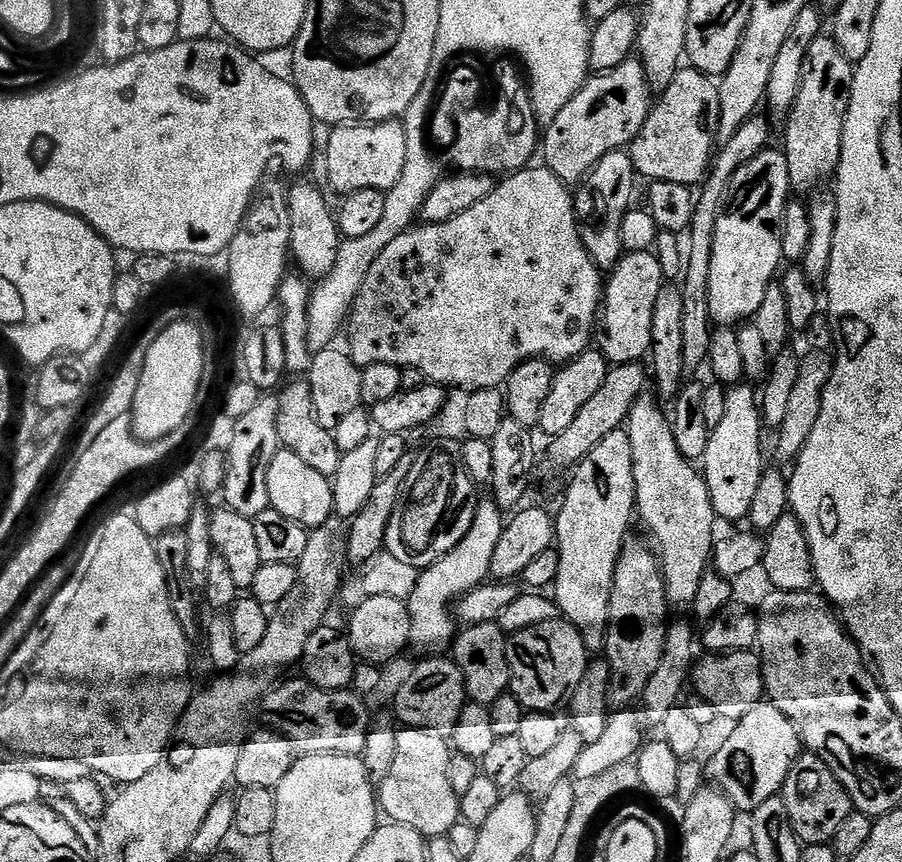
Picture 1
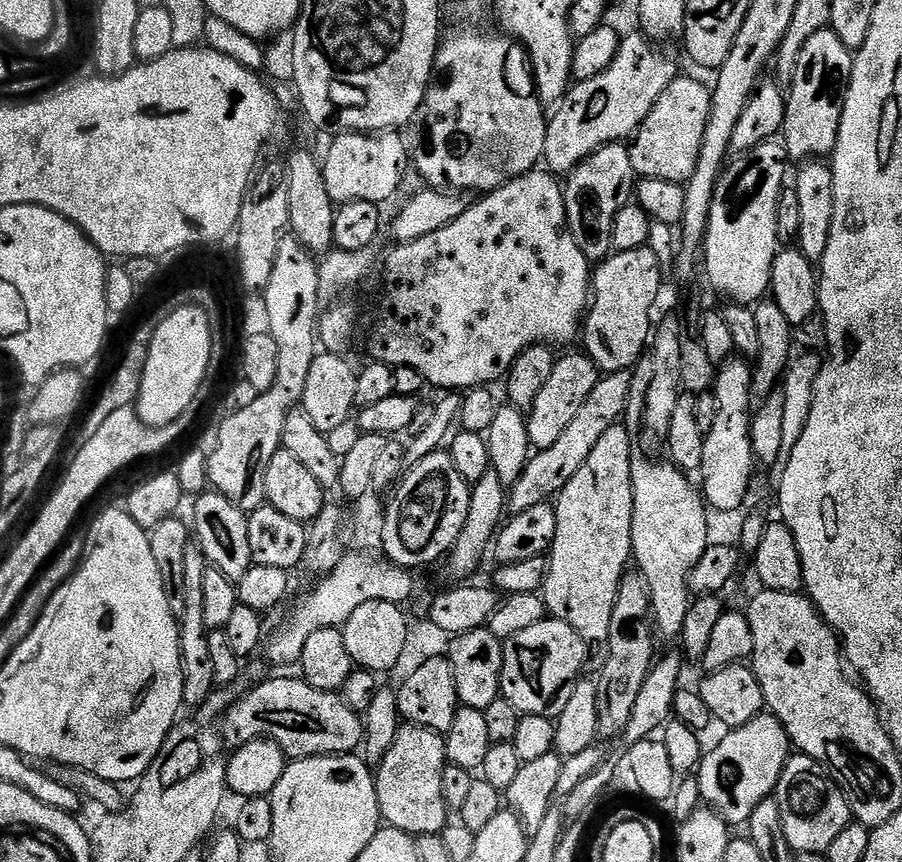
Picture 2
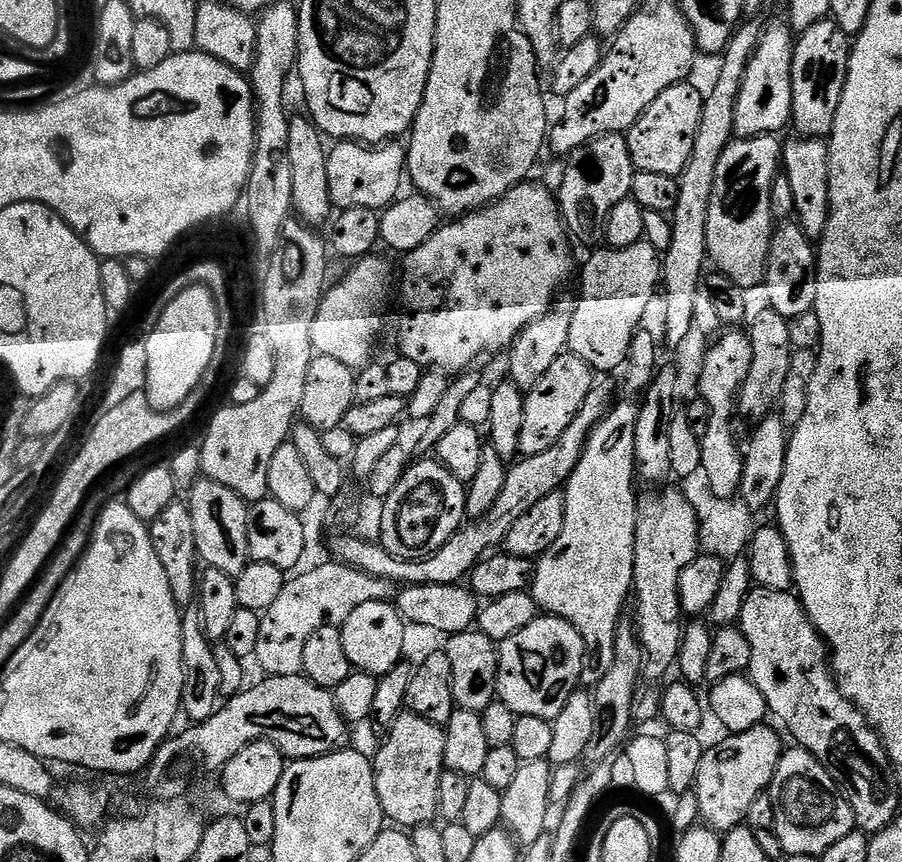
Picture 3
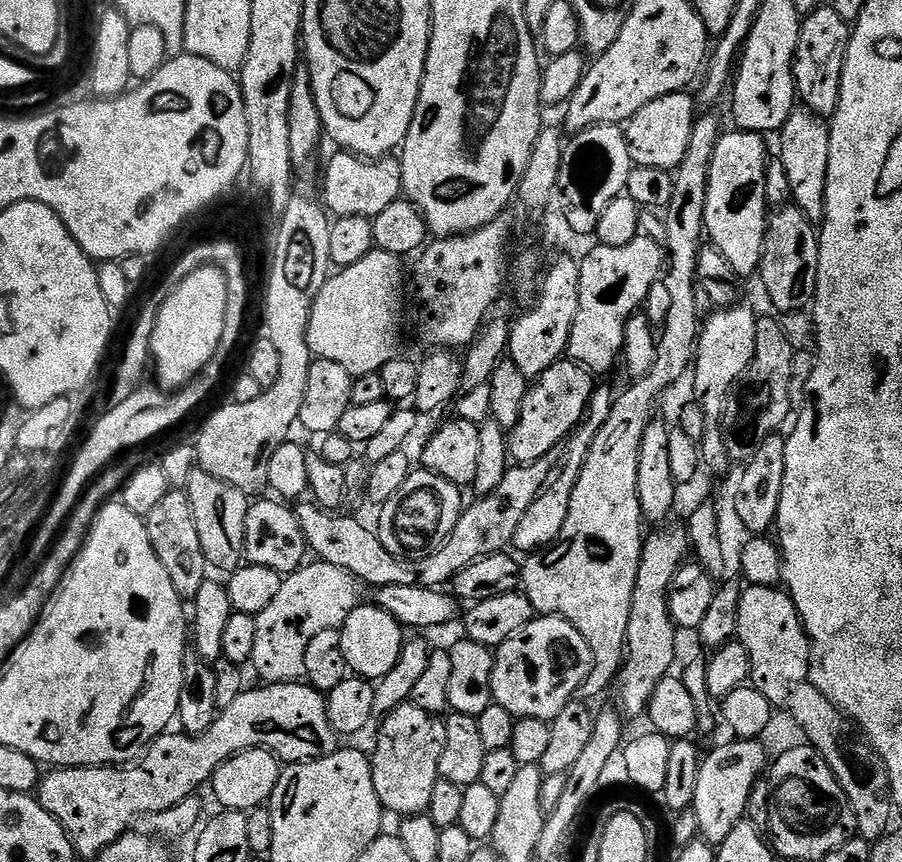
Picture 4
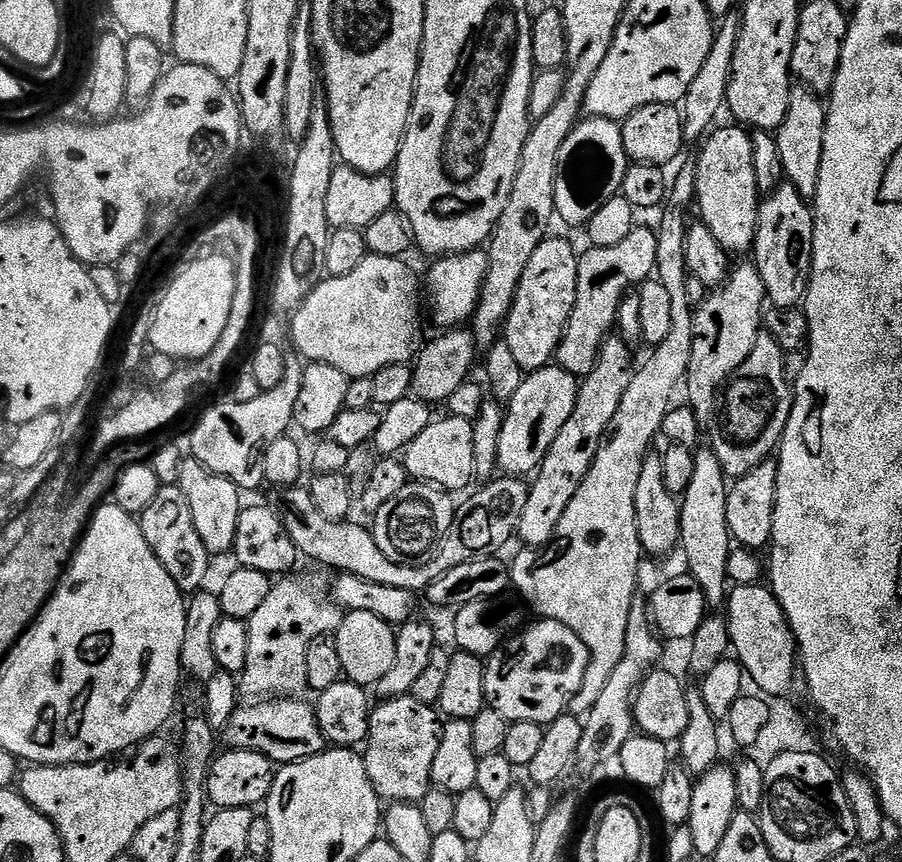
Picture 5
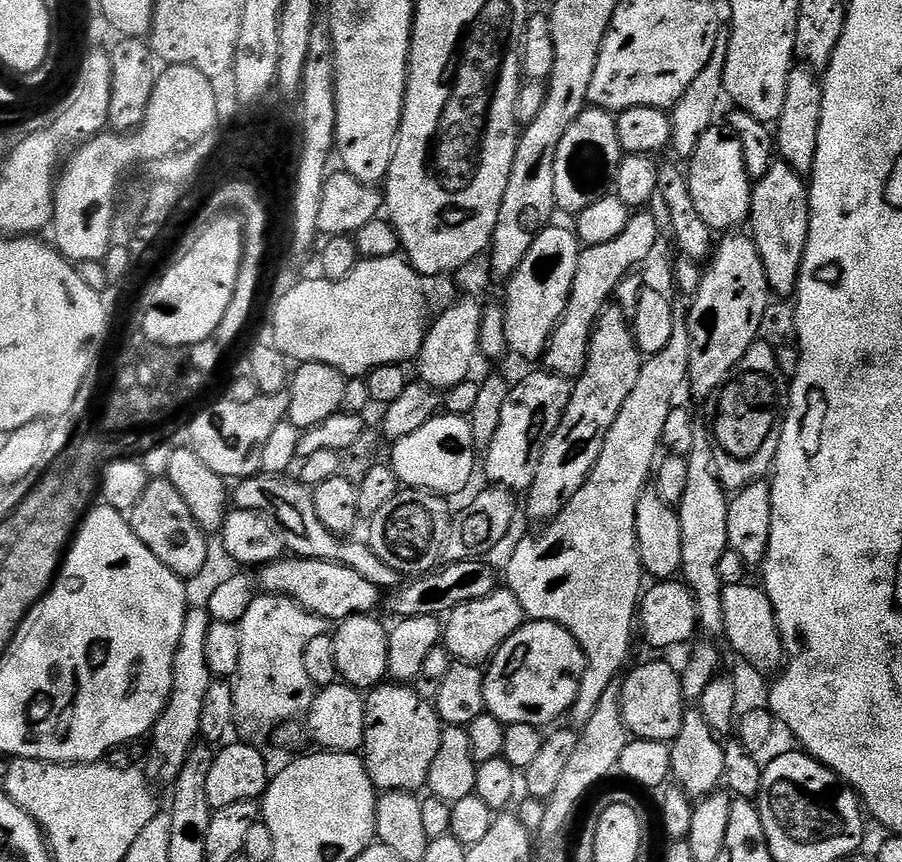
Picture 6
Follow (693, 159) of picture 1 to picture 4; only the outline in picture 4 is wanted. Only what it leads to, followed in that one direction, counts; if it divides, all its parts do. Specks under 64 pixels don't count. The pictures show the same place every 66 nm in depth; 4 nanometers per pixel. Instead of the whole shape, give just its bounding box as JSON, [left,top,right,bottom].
[623,91,698,172]

